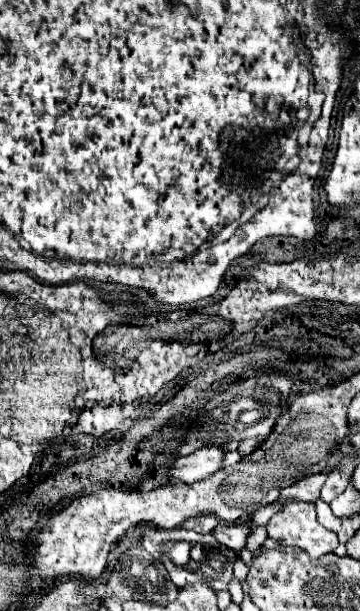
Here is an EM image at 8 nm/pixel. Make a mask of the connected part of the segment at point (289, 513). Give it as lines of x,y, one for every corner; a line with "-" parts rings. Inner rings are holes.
287,500
283,510
267,524
269,538
285,546
299,546
317,560
339,546
337,536
315,520
315,504

